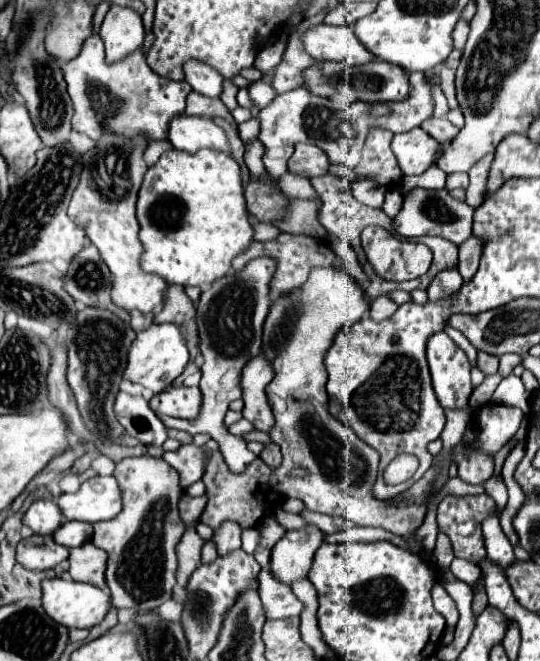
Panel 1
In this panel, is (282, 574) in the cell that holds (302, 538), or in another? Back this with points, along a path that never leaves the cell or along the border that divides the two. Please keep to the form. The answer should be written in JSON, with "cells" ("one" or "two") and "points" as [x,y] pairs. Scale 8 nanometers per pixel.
{"cells":"one","points":[[286,567]]}

